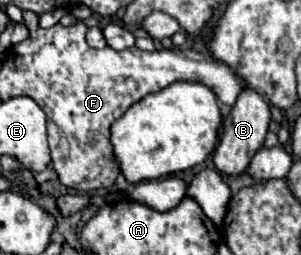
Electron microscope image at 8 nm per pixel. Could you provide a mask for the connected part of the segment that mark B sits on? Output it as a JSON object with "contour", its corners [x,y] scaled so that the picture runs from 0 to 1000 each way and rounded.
{"contour":[[[814,341],[814,357],[801,357],[781,412],[767,420],[767,443],[741,467],[741,529],[734,529],[734,553],[714,584],[714,616],[708,616],[714,655],[754,686],[814,678],[834,616],[880,553],[894,475],[900,475],[900,443],[894,443],[887,388],[860,357]]]}

